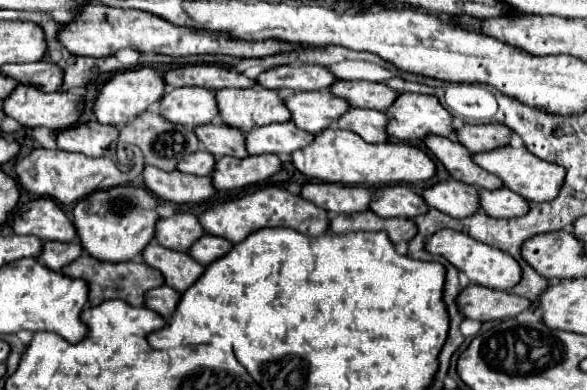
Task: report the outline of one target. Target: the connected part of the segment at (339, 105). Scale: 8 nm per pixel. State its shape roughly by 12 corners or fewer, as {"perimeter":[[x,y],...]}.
{"perimeter":[[329,90],[291,92],[291,122],[311,134],[349,110]]}

